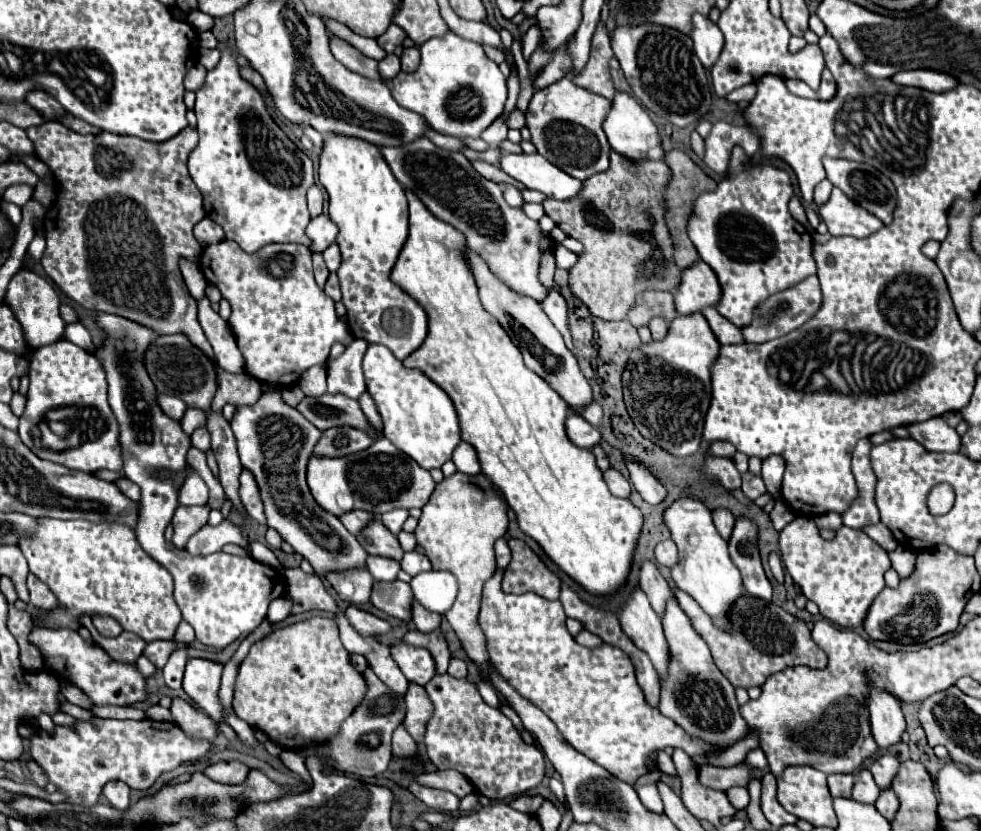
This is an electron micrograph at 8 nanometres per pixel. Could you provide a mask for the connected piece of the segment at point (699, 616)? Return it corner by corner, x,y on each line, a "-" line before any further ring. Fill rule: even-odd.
676,590
676,598
680,602
680,608
692,620
696,632
708,642
716,666
736,688
738,686
740,688
762,686
768,676
772,676
788,666
804,664
810,668
826,668
826,664
828,664
826,654
812,640
812,634
810,634
806,622
784,612
782,608
778,608
772,602
764,602
764,600
752,598
752,596
740,598
730,614
732,632
724,632
712,624
708,614
686,592

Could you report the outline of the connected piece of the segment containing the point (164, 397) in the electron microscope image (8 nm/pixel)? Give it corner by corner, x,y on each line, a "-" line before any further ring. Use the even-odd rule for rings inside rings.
156,394
156,398
158,398
158,404
160,404
160,408
162,408
162,412
166,414
166,416
170,416
172,420
176,420
176,422
180,422
182,420
182,416
184,416
184,412
188,410
188,404
184,404
180,398
176,398
176,396
168,396
168,394

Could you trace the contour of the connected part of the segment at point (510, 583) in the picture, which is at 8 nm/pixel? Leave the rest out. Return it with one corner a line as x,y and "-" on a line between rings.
510,538
508,546
512,550
512,562
506,568
502,590
506,594
534,592
546,600
558,600
560,578
550,568
546,568
546,564
524,540

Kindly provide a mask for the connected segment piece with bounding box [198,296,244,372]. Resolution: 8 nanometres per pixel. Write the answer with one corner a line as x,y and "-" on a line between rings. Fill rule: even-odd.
206,296
202,300
198,300
198,322
200,322
208,342
214,348
218,364
226,372
242,372
244,356
236,346
234,334
232,334
228,322
224,322
220,318
220,314
210,308
210,300

